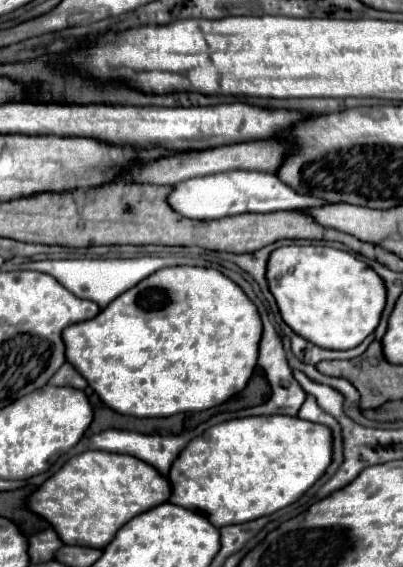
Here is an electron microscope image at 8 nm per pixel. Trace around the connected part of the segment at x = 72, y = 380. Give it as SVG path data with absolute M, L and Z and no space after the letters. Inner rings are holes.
M65 363L51 379L49 385L61 385L61 387L75 387L75 389L85 389L87 381L73 369L73 365Z

